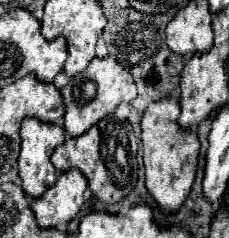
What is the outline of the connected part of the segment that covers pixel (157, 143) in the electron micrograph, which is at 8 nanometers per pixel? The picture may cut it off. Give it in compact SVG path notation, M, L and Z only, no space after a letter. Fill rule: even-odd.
M165 98L147 106L141 120L141 140L143 140L143 162L145 162L145 186L153 200L159 204L165 216L177 212L191 192L191 184L197 172L199 140L193 130L183 130L177 124L179 104L173 98Z

